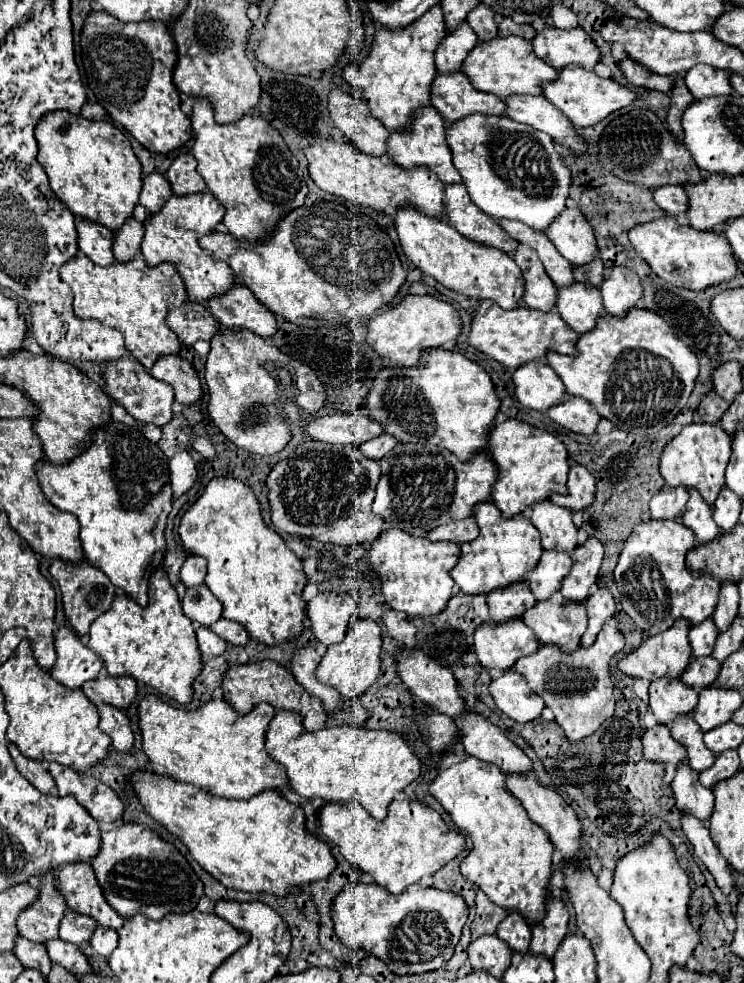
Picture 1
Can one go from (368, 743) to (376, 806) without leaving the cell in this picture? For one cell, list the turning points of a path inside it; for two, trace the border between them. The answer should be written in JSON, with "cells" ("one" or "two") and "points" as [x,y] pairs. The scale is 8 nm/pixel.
{"cells":"one","points":[[366,775]]}

